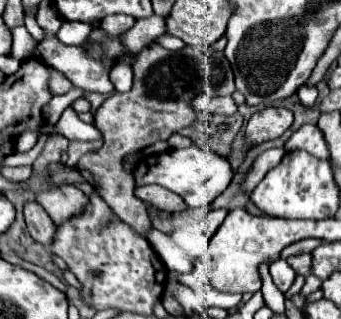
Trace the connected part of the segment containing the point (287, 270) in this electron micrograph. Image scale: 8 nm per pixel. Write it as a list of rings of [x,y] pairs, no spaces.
[[[277,259],[277,263],[271,263],[271,277],[273,277],[273,283],[277,285],[277,289],[287,293],[287,289],[295,281],[295,271],[291,269],[291,265],[285,259]]]

